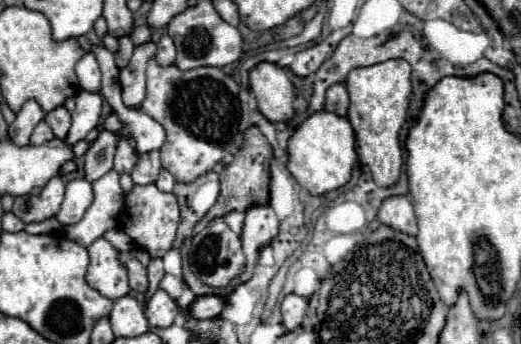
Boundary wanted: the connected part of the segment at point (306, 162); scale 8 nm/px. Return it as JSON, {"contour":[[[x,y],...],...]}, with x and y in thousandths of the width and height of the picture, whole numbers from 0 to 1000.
{"contour":[[[614,317],[587,340],[553,404],[553,497],[599,567],[618,567],[672,526],[676,480],[683,474],[679,381],[668,340]]]}

